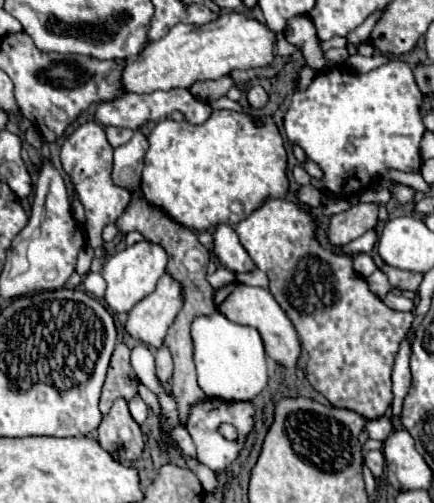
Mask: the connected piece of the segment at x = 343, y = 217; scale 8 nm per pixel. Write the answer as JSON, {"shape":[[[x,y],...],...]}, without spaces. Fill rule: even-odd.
{"shape":[[[359,203],[349,211],[337,213],[329,221],[329,243],[335,247],[347,245],[373,229],[377,223],[377,205]]]}

